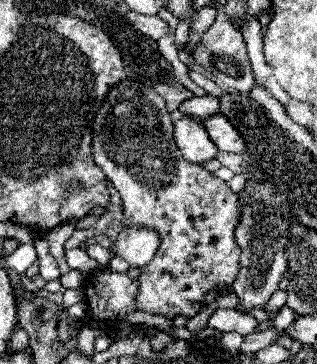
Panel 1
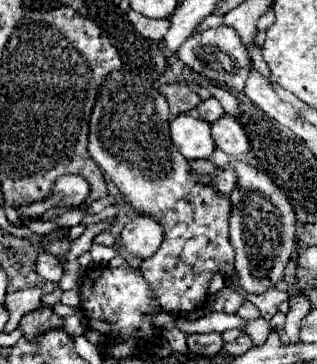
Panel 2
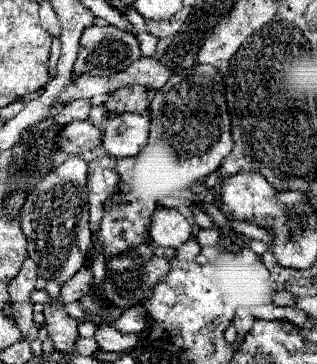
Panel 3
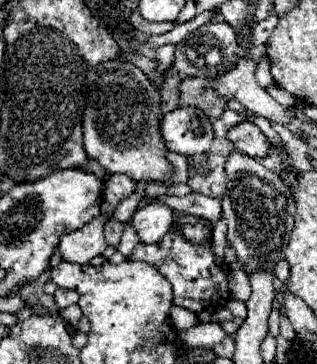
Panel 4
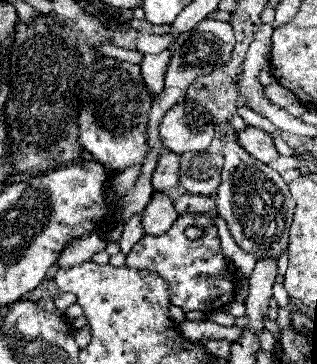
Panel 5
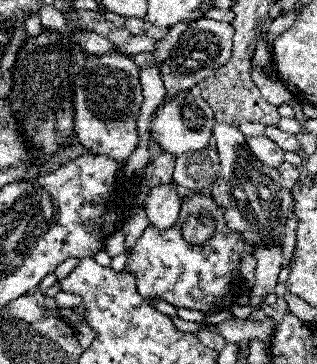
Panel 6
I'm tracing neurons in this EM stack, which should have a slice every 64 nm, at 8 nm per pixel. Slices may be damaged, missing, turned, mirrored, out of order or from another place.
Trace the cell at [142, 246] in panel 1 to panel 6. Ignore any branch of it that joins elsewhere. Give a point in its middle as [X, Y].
[163, 207]

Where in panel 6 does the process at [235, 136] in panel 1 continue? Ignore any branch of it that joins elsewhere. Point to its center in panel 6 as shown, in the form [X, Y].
[272, 154]

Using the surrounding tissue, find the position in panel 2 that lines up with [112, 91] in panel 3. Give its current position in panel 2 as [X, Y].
[204, 91]

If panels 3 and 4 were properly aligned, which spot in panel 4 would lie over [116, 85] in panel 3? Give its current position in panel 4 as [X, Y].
[200, 85]

